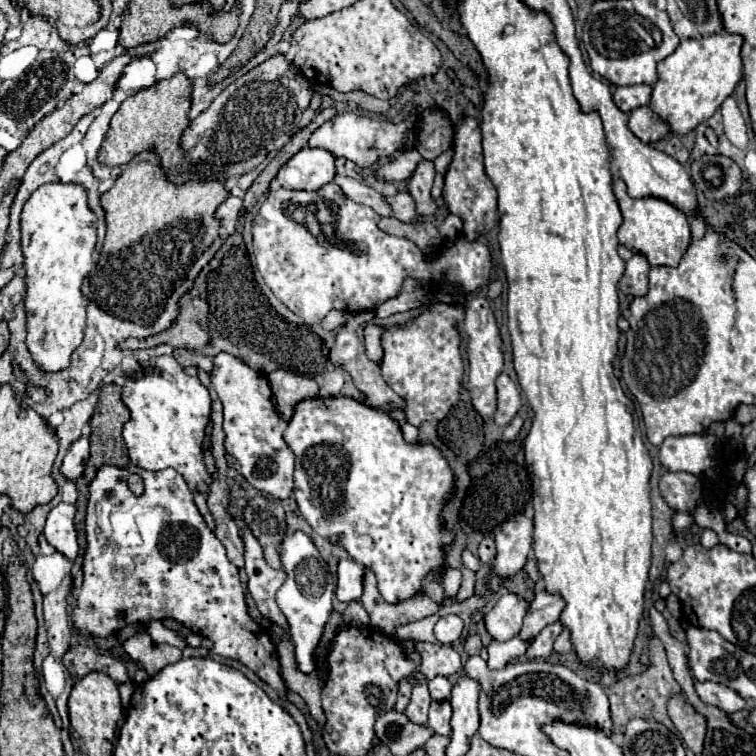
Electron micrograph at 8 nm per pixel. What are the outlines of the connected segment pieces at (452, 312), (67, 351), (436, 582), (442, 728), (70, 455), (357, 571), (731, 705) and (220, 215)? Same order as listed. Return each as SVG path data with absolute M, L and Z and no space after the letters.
M438 303L422 311L412 323L390 327L382 335L384 359L380 363L384 381L392 391L408 401L406 421L420 427L424 421L440 421L460 399L460 381L464 375L460 355L458 323L462 321L462 309Z
M44 183L38 187L22 209L22 251L26 267L26 319L28 319L28 347L36 365L44 371L60 371L70 365L72 351L82 343L86 329L86 307L90 299L84 295L82 285L94 271L96 251L96 213L88 205L88 189L82 183Z
M442 571L440 575L428 575L428 577L424 579L424 591L428 593L428 597L436 599L436 603L442 603L442 601L444 601L444 589L442 589L442 575L444 575L444 571Z
M432 701L430 715L428 715L428 725L434 729L434 733L450 735L452 733L450 717L452 717L450 701Z
M80 437L76 443L72 443L72 447L66 453L64 463L62 463L62 473L68 479L76 481L78 477L82 477L84 463L88 459L88 447L90 447L90 437Z
M342 559L338 565L338 589L336 597L344 603L358 601L362 597L362 581L364 581L364 565L354 559Z
M712 681L696 683L696 693L704 703L714 705L726 713L746 709L746 701L736 691L732 691L726 685L720 685L720 683L712 683Z
M228 197L228 199L216 209L216 215L214 215L214 217L220 219L220 223L228 229L228 233L234 233L240 207L242 207L242 199L238 199L238 197Z

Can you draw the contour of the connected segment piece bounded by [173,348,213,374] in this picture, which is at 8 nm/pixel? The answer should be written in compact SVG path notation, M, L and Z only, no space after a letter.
M176 348L173 351L173 356L175 357L176 361L182 365L182 367L199 367L208 374L210 374L213 369L212 359L196 351L185 348Z

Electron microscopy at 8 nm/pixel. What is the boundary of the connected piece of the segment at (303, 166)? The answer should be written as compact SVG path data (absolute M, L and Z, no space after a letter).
M304 147L280 171L278 181L284 189L318 191L336 177L336 157L330 151Z

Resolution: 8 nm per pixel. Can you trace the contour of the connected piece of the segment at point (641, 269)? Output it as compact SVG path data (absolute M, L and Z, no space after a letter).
M634 255L632 259L626 261L626 271L620 279L620 289L628 295L646 295L648 291L648 273L650 273L650 265L646 261L644 255Z

